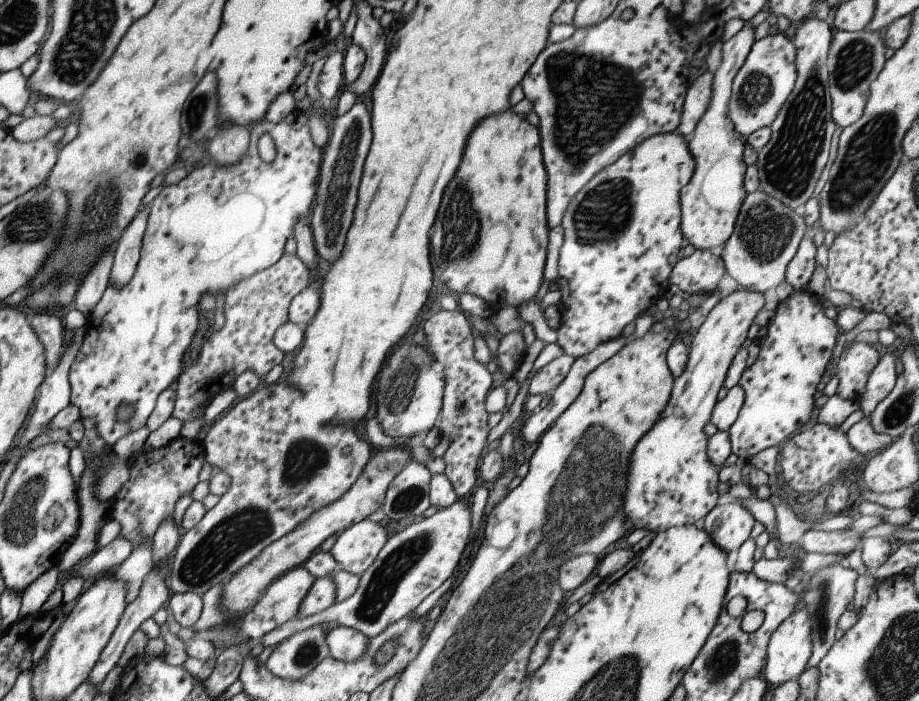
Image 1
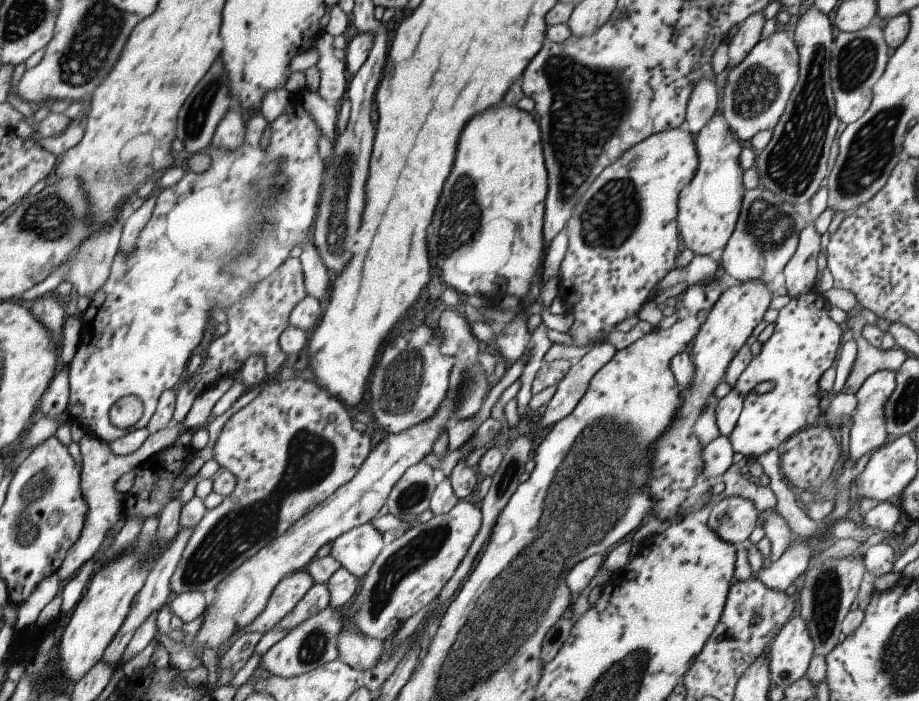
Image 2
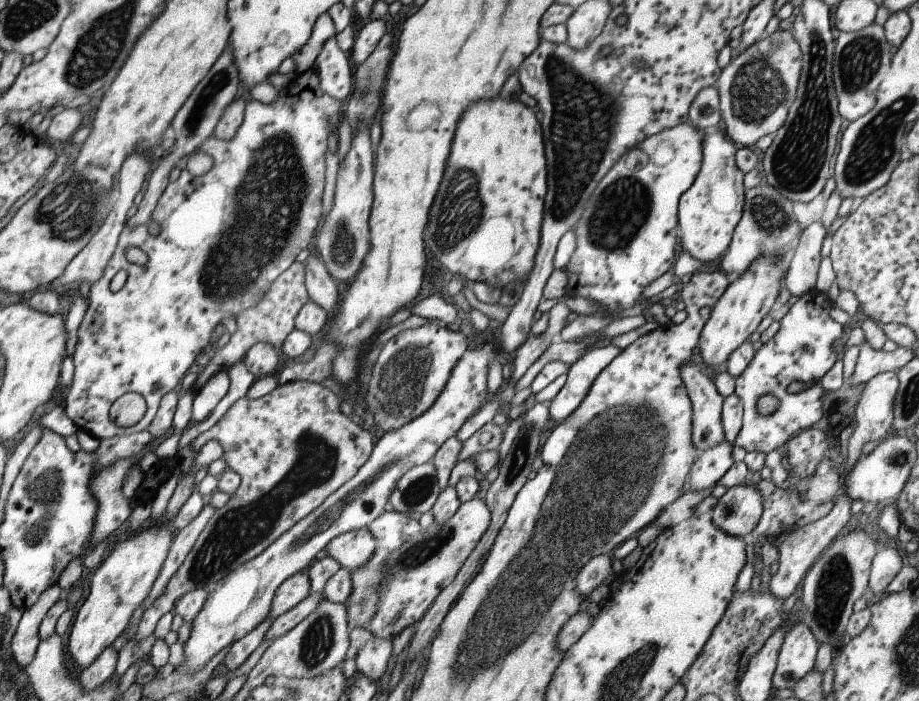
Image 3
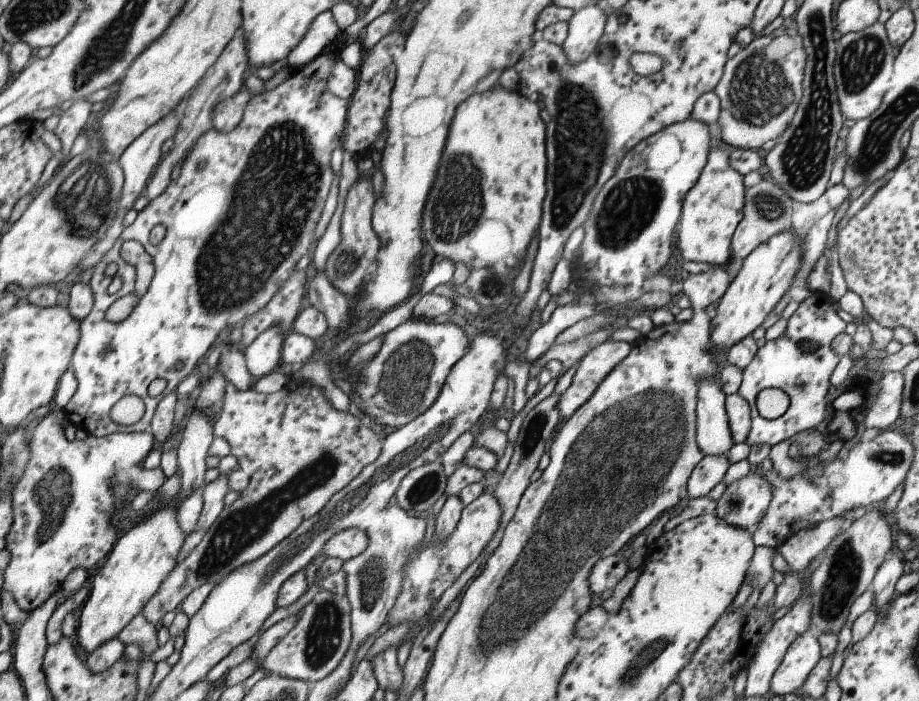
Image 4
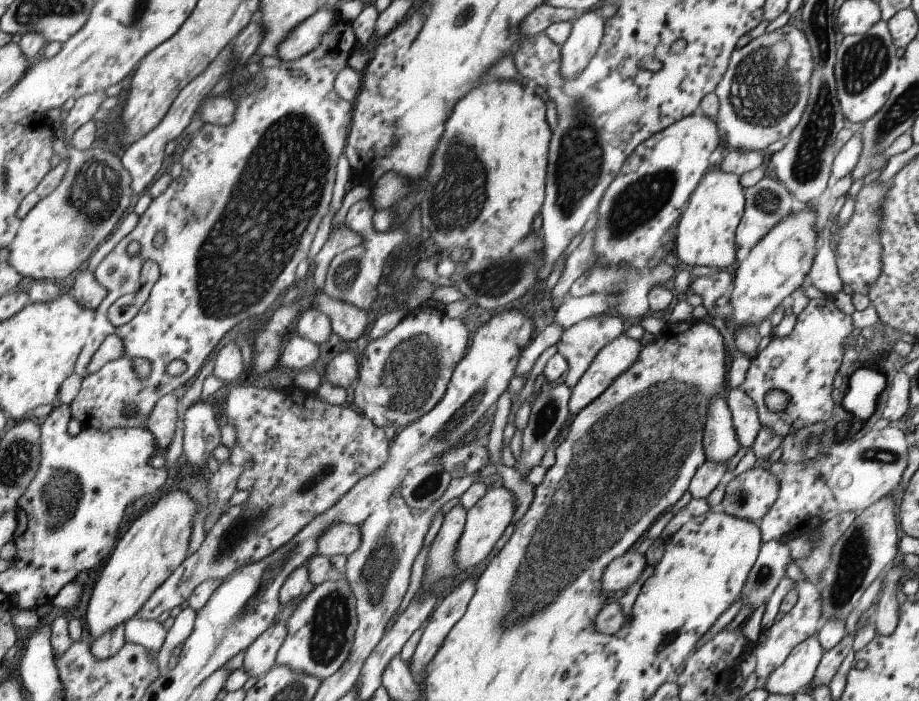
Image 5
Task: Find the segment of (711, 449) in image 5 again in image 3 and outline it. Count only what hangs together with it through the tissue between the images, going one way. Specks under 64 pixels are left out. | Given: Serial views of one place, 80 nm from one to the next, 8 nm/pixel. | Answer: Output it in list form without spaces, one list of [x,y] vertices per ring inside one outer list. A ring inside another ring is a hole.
[[[683,365],[680,367],[680,377],[683,381],[686,393],[692,406],[691,440],[699,453],[712,449],[724,441],[724,432],[721,424],[720,412],[722,409],[722,397],[715,385],[705,374],[701,374],[701,366]]]

